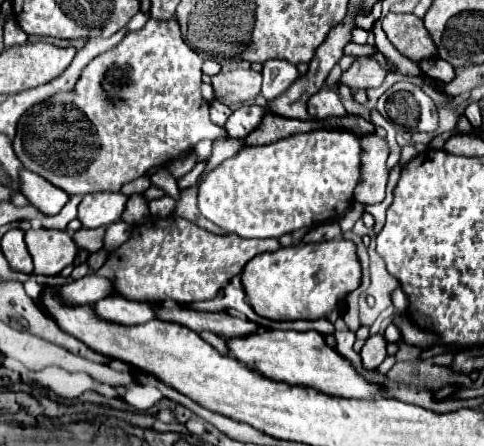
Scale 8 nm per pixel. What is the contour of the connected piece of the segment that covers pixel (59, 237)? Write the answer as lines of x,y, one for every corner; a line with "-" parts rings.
27,230
25,244
35,264
33,274
43,276
55,276
73,264
79,250
65,230

